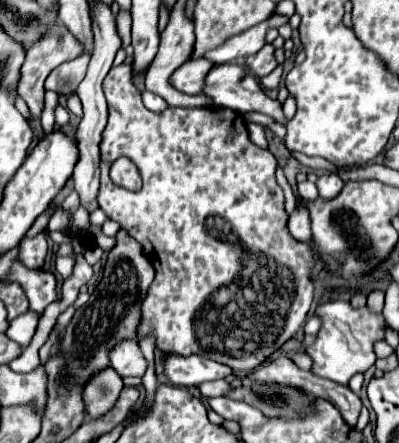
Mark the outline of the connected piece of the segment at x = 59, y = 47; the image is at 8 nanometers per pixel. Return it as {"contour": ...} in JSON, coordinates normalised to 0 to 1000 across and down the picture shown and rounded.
{"contour":[[[138,61],[138,70],[128,70],[128,79],[113,79],[108,93],[78,102],[63,120],[63,142],[53,147],[53,165],[48,165],[48,192],[43,192],[43,210],[63,223],[63,233],[73,237],[73,255],[78,255],[78,269],[73,273],[88,273],[103,264],[108,255],[108,242],[113,242],[113,228],[108,228],[108,214],[113,214],[113,201],[108,201],[108,187],[118,178],[118,169],[143,151],[153,147],[158,138],[173,138],[183,129],[203,124],[203,106],[198,97],[188,93],[188,84],[158,61]]]}

